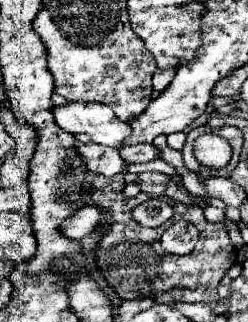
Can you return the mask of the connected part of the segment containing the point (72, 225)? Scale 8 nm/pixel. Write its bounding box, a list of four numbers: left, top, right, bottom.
[63,206,103,240]

